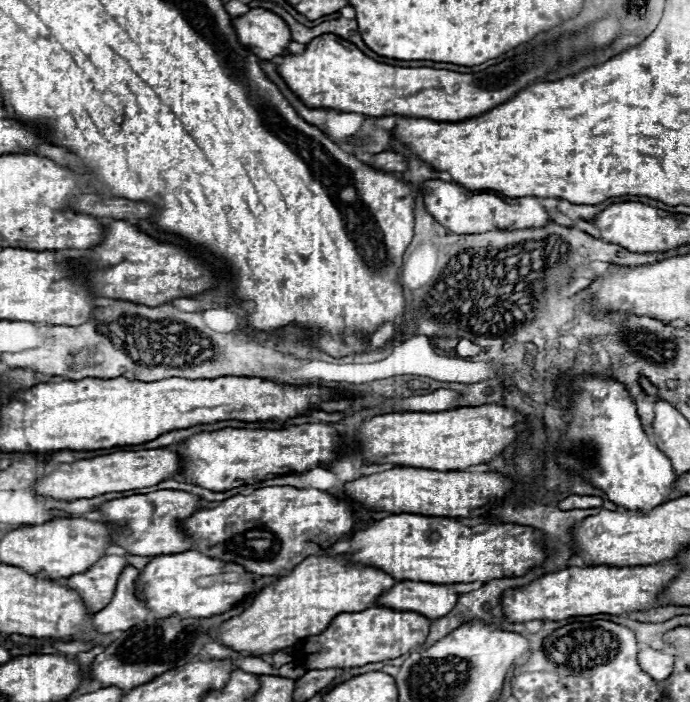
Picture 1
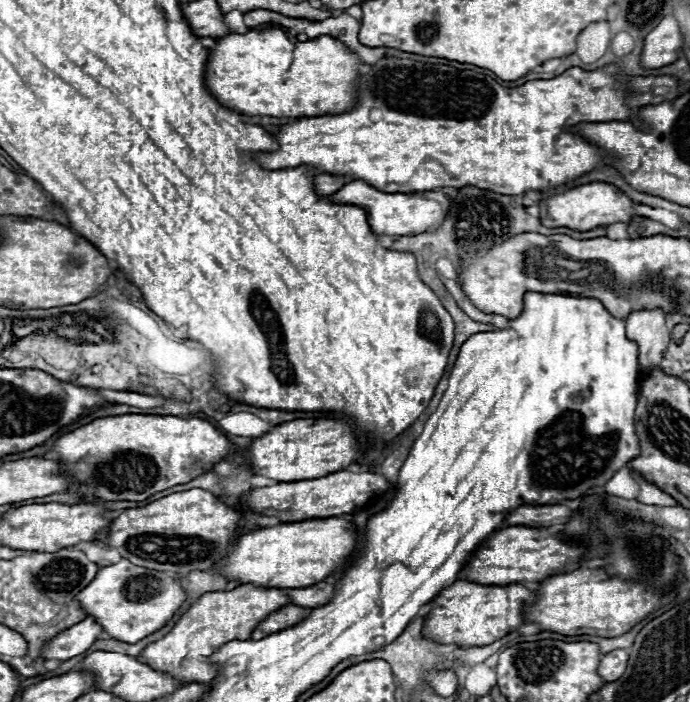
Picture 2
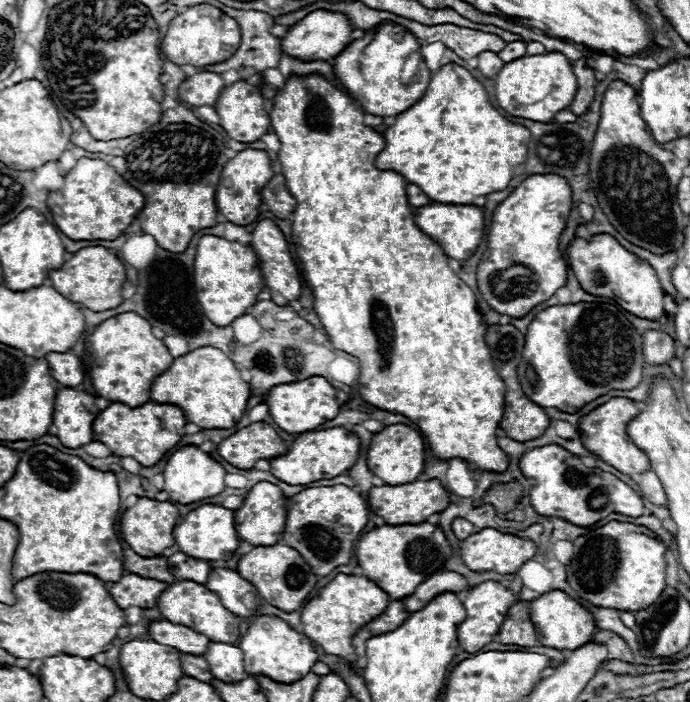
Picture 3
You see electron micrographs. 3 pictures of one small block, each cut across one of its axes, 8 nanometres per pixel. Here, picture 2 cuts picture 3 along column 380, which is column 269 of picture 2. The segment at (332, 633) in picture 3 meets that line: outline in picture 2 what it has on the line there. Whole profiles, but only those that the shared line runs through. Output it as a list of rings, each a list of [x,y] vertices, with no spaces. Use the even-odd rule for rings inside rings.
[[[242,584],[234,590],[202,594],[180,616],[180,620],[164,638],[148,644],[142,650],[140,660],[158,672],[166,672],[168,676],[172,676],[182,684],[190,682],[208,684],[216,676],[218,666],[206,664],[206,656],[210,656],[210,652],[214,652],[218,644],[226,644],[230,640],[248,640],[250,632],[254,630],[254,624],[258,624],[262,616],[274,612],[274,608],[282,608],[282,604],[290,604],[286,590],[256,588],[252,584]]]

